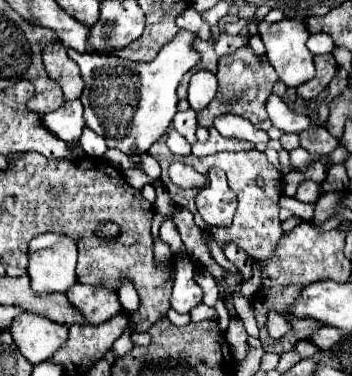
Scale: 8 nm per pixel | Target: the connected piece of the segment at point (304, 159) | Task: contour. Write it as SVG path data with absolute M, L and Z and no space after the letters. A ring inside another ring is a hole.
M299 147L289 153L290 155L290 161L291 164L295 167L299 166L307 166L316 159L320 158L320 155L313 155L303 149L302 147Z

